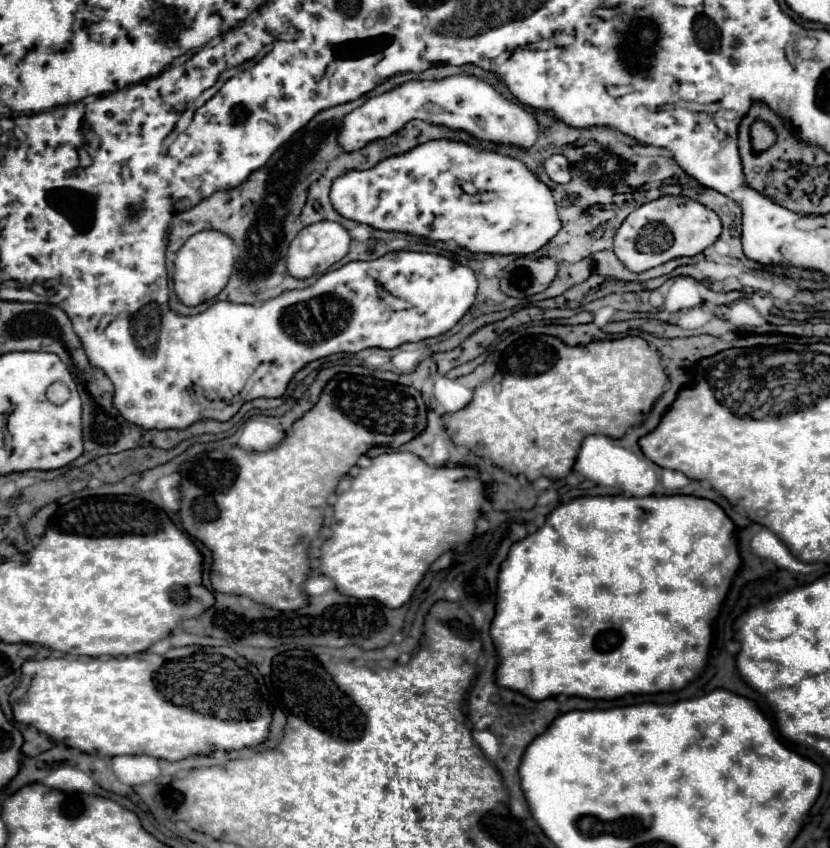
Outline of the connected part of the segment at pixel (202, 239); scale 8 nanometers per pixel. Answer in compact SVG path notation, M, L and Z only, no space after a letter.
M202 231L192 235L184 247L178 251L174 261L174 293L180 303L188 307L196 307L214 299L228 283L230 271L234 267L234 243L230 237L218 231Z

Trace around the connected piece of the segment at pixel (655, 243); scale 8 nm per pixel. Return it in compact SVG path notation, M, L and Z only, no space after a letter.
M666 195L632 211L614 237L614 253L628 271L642 273L678 257L694 257L708 249L720 235L722 225L714 211L686 197Z

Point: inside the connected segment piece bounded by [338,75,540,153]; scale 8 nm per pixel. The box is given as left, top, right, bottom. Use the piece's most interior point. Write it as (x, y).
(461, 103)

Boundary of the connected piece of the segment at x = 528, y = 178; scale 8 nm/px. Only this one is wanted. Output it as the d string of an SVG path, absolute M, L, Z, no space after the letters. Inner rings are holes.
M430 141L430 143L424 143L422 147L414 147L414 151L408 151L406 155L398 155L398 157L390 157L390 159L384 159L382 165L372 171L372 173L358 173L358 171L352 171L350 175L344 175L344 177L338 177L332 185L332 191L330 191L330 201L334 205L334 209L346 217L346 219L352 219L352 221L358 221L358 223L364 223L364 225L370 225L374 229L382 229L382 231L400 231L400 233L410 233L410 235L418 235L418 237L426 237L426 239L432 239L432 241L454 241L458 247L470 251L470 253L490 253L490 255L530 255L534 251L538 251L542 245L546 245L558 231L560 231L560 219L556 215L556 203L554 203L554 197L550 193L550 189L538 181L526 167L524 163L520 163L518 159L512 159L512 157L502 157L498 153L488 153L488 151L478 151L474 147L468 147L468 145L462 145L462 143L454 143L454 141ZM470 175L490 175L492 179L486 179L486 201L482 201L478 197L478 187L474 187L474 179L470 179Z

